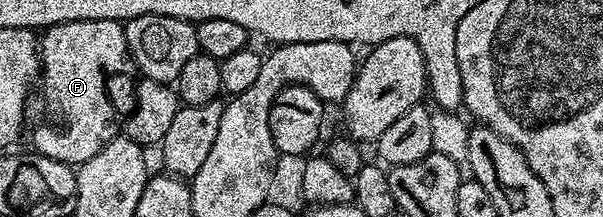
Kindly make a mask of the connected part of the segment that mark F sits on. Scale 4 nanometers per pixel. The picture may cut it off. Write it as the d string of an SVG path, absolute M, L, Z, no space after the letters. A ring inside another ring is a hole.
M66 20L63 24L54 24L52 27L45 29L40 36L40 84L46 87L46 121L38 124L34 128L34 148L33 151L40 156L47 156L53 160L59 160L71 166L81 166L92 158L106 144L112 135L110 129L110 119L114 116L114 108L110 105L110 96L106 93L106 72L122 72L127 67L131 67L132 61L128 42L126 41L125 27L116 20Z

